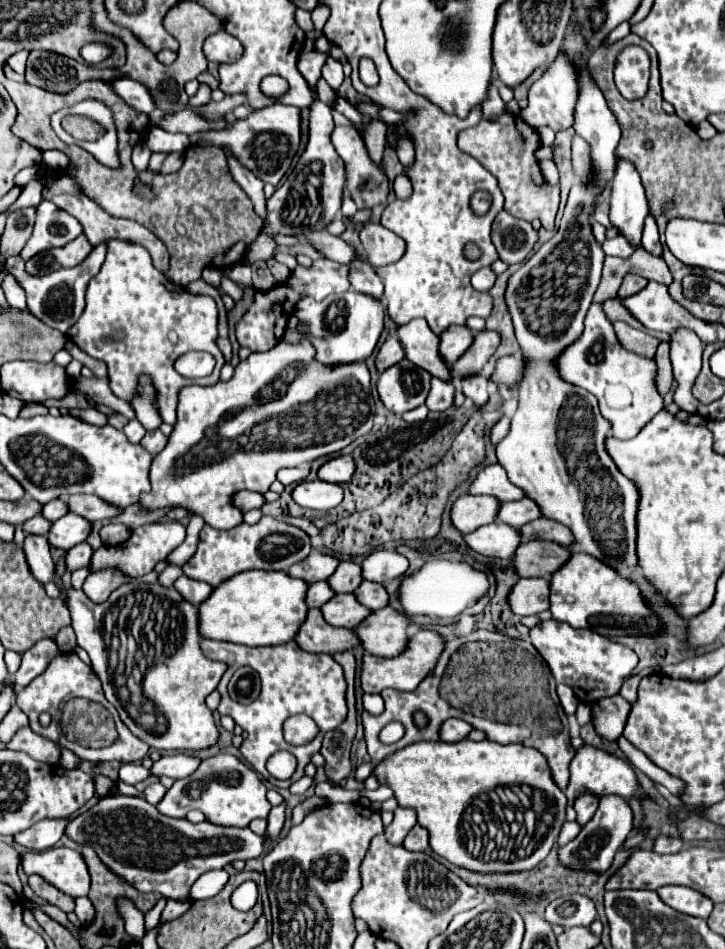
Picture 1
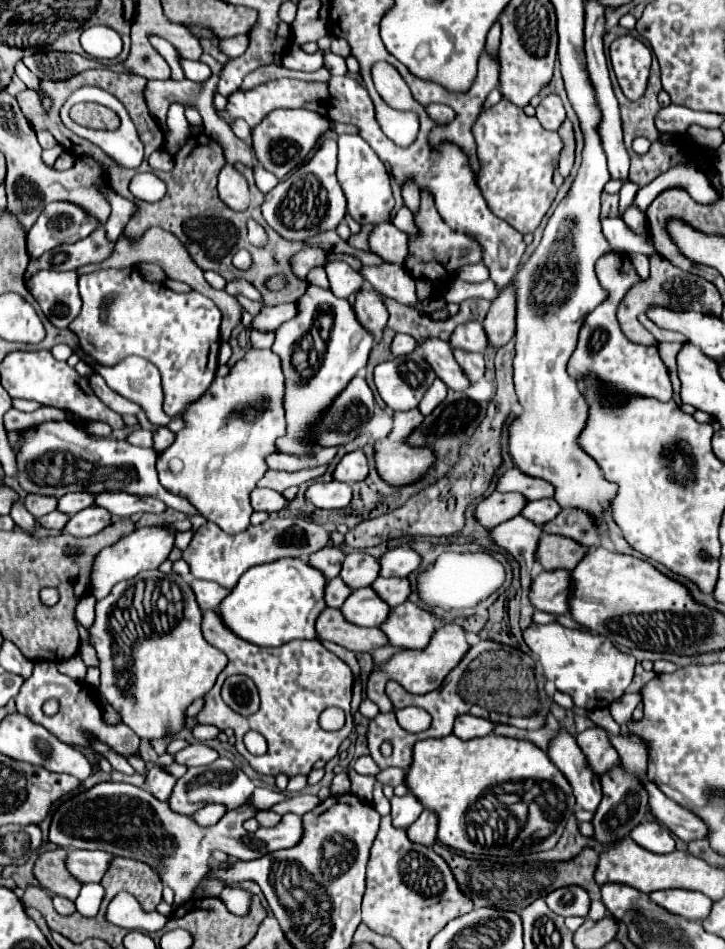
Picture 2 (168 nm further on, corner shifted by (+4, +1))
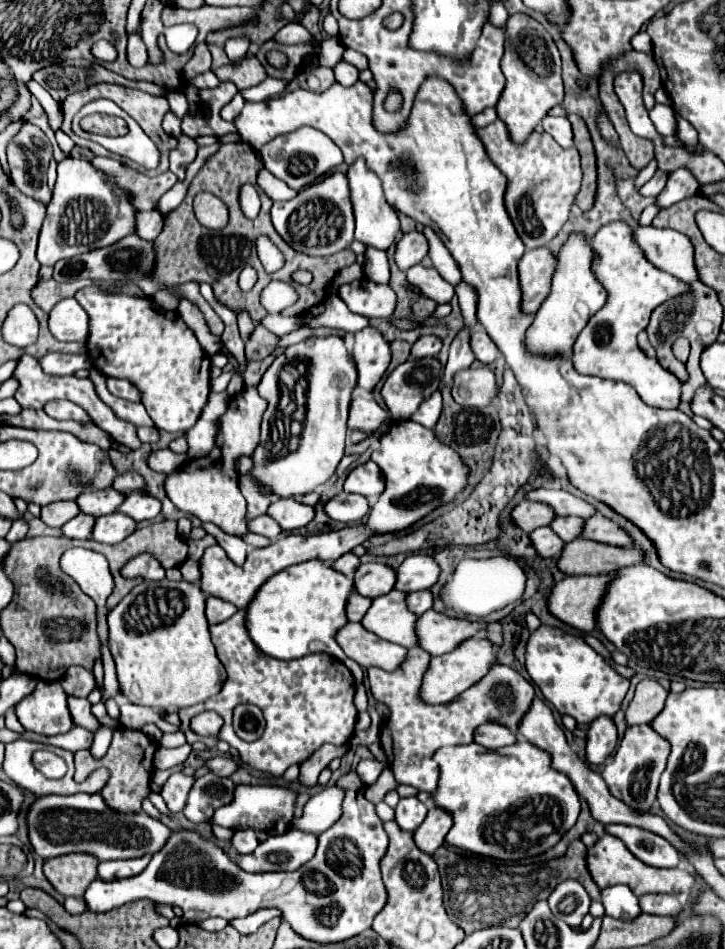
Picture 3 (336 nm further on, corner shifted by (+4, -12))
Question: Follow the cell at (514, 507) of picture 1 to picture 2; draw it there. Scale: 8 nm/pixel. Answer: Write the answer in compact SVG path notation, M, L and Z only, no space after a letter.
M539 499L539 501L531 501L525 509L523 509L523 517L539 523L539 525L545 525L549 523L551 519L555 519L559 515L561 507L555 499Z

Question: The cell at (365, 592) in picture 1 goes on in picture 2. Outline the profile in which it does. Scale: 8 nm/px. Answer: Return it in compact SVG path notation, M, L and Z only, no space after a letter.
M379 577L371 587L375 587L375 591L379 591L379 595L383 595L383 599L387 599L387 603L391 603L393 607L405 603L411 595L411 581L401 577Z

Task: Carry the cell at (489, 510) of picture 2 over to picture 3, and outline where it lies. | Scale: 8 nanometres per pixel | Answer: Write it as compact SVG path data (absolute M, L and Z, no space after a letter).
M521 502L511 512L511 522L527 534L539 526L547 526L553 518L555 518L553 510L537 502Z

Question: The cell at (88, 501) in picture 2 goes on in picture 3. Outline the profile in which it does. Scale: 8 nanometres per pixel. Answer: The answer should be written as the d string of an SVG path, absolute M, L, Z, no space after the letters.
M105 488L97 492L83 492L75 502L79 504L79 510L83 514L99 518L105 514L113 514L123 500L125 500L123 494L115 492L113 488Z

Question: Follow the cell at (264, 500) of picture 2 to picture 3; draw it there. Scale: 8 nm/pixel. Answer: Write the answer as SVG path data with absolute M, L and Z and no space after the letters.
M287 498L287 500L275 500L267 508L267 514L271 518L275 518L275 522L285 532L291 532L291 530L303 528L307 522L311 522L315 512L313 512L313 506L305 506L293 498Z

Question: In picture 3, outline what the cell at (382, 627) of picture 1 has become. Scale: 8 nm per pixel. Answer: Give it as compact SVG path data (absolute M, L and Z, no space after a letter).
M427 610L415 622L415 634L419 636L419 648L423 648L431 656L441 656L451 652L459 642L481 634L483 628L477 622L469 622L463 618L451 618L447 614L439 614Z

